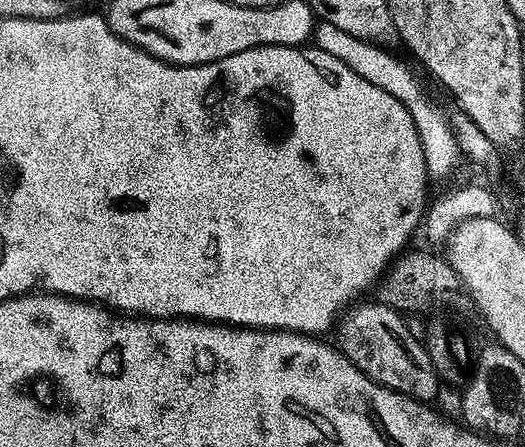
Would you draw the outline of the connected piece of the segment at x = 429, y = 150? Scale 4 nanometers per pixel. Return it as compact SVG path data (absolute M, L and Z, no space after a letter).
M323 21L317 22L314 28L314 43L333 61L346 65L356 77L366 77L366 81L374 85L378 92L390 97L398 97L398 101L406 105L414 121L414 129L418 129L426 169L433 180L446 178L455 169L456 162L461 162L460 147L456 144L449 116L447 114L444 116L443 109L424 92L424 87L416 76L415 66L408 67L407 61L399 59L394 52L388 51L392 49L387 46L367 43L358 37L350 37L350 33L338 29L338 25L330 25Z

